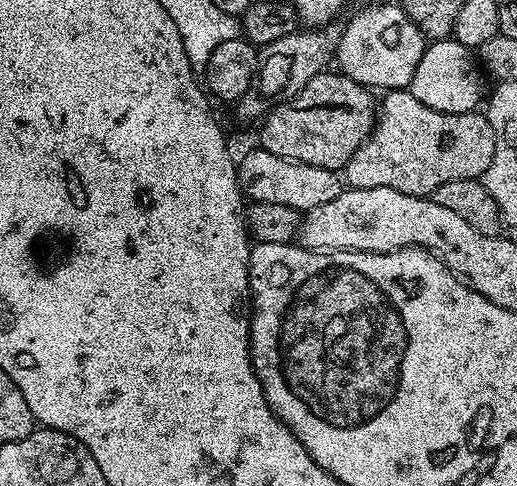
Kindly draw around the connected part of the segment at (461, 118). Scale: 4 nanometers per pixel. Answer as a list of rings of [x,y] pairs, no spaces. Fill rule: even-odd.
[[[388,90],[383,96],[375,128],[342,169],[347,187],[390,186],[390,190],[402,190],[402,194],[431,197],[442,182],[483,177],[494,158],[496,141],[483,111],[442,114],[422,106],[410,90]]]

